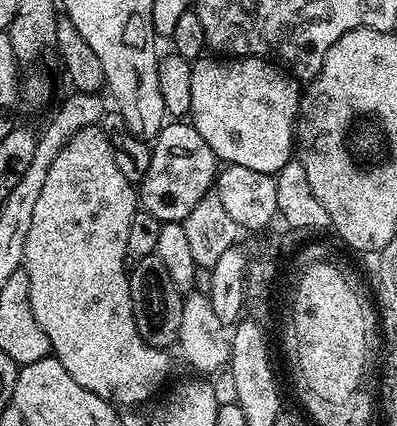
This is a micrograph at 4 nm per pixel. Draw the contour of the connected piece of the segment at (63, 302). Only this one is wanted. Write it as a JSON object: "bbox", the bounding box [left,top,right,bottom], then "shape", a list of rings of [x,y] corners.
{"bbox":[22,125,169,405],"shape":[[[98,125],[78,129],[62,145],[46,173],[24,246],[22,269],[30,277],[30,309],[34,309],[34,321],[50,341],[52,355],[82,389],[90,389],[113,405],[142,402],[168,375],[169,352],[142,341],[130,301],[126,237],[137,209],[137,188],[118,169],[106,133]]]}

